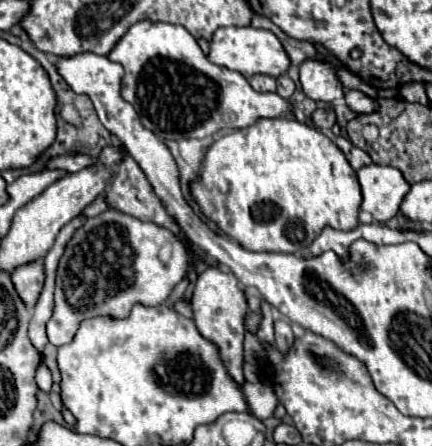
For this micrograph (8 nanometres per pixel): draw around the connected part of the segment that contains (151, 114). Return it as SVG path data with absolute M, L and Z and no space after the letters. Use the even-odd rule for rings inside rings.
M140 21L128 29L128 33L116 43L108 57L124 67L122 99L136 109L142 125L162 141L180 141L186 137L206 139L220 131L248 127L260 117L280 117L284 113L292 113L292 105L286 99L280 99L278 93L258 93L238 71L210 63L198 47L196 39L182 25Z

